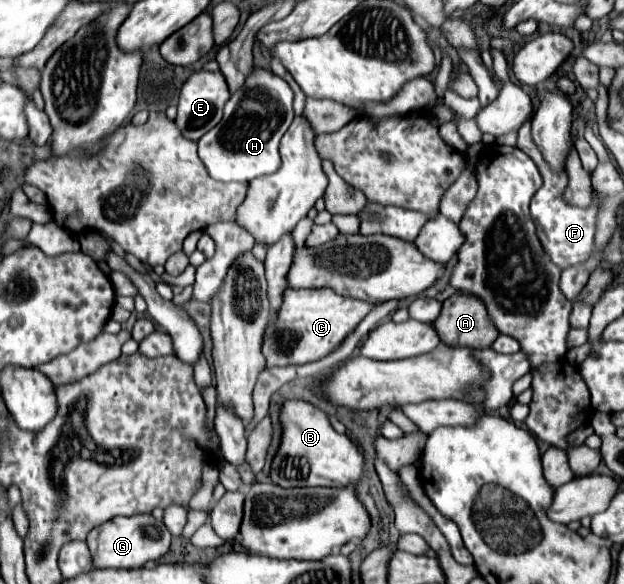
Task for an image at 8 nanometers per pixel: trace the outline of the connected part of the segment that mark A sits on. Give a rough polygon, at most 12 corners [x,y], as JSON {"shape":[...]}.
{"shape":[[457,291],[435,327],[441,343],[487,349],[499,335],[485,303]]}

